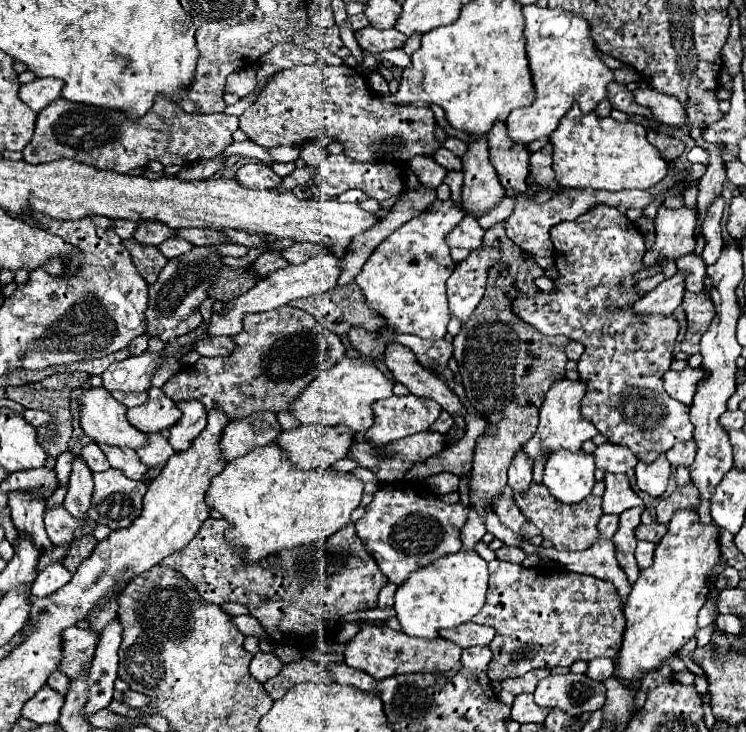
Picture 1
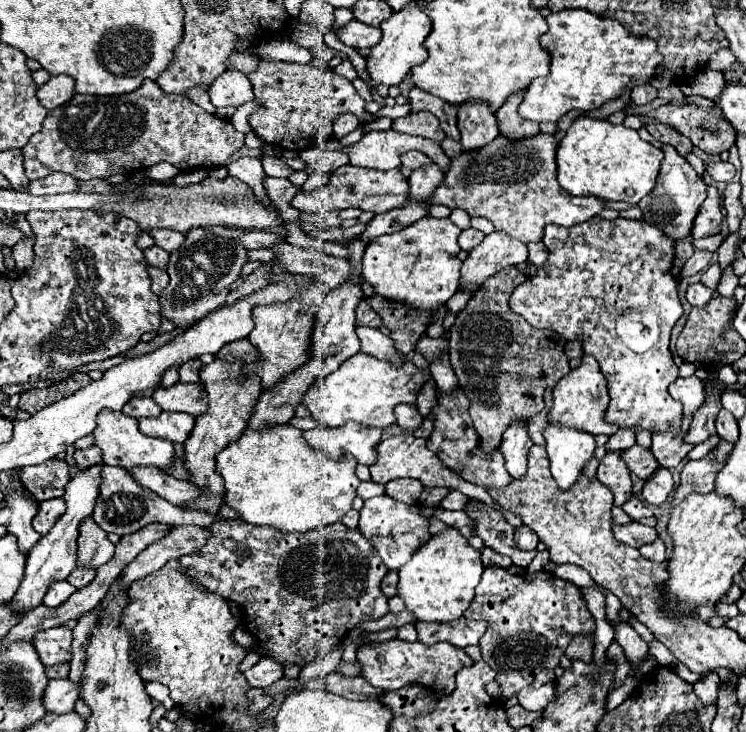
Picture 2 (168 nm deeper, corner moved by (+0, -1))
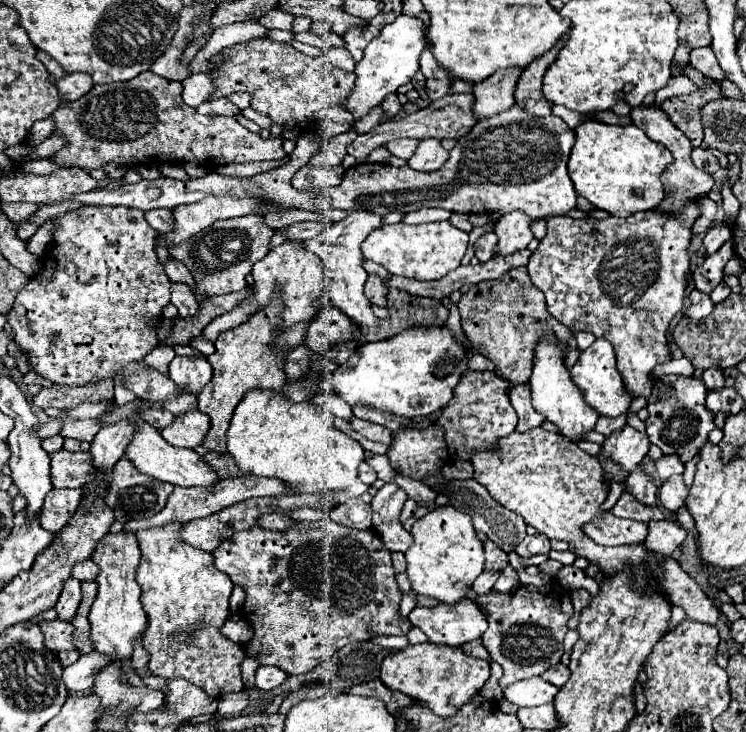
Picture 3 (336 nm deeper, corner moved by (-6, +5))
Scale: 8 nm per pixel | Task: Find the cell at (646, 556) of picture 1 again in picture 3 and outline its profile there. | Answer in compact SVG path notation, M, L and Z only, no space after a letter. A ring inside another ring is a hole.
M662 520L648 524L648 538L646 538L646 548L654 548L656 552L670 556L686 538L686 530L672 522L672 520Z

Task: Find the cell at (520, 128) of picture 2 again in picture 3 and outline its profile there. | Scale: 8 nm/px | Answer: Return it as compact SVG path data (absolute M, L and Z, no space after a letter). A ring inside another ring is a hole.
M562 36L562 40L558 40L558 44L554 44L550 52L546 52L546 56L540 56L538 60L534 60L534 64L530 64L530 68L526 68L526 72L522 72L518 80L516 104L522 104L528 112L536 116L552 114L552 104L546 104L546 98L542 96L542 76L546 74L548 66L556 60L564 42L566 42L566 36Z

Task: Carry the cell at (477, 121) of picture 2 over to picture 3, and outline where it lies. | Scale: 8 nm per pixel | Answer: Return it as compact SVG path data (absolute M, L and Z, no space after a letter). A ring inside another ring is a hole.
M508 68L506 72L496 72L482 80L482 84L474 84L472 92L476 98L476 116L484 120L494 112L502 112L514 104L514 88L522 72L518 68Z

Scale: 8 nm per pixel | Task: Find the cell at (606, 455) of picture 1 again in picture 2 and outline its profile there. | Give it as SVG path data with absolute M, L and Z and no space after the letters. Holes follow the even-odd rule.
M638 444L622 450L620 458L624 458L628 470L634 472L634 474L638 474L642 480L648 480L652 476L652 472L658 468L658 462L652 456L652 452L648 448L638 446Z

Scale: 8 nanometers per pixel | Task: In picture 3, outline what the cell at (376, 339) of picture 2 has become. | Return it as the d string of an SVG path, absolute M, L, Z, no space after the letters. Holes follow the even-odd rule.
M348 212L348 216L340 222L334 222L332 226L328 226L322 234L314 236L312 240L306 240L306 248L310 252L314 252L326 266L326 280L330 284L330 296L334 300L334 304L338 308L342 308L342 312L346 312L346 316L350 316L350 320L354 320L356 324L362 326L378 326L378 318L372 314L370 310L370 302L364 296L364 282L368 278L366 270L364 270L364 256L360 252L360 244L366 240L366 236L374 230L382 226L382 216L374 214L374 212Z

